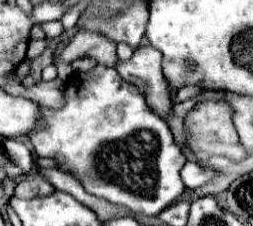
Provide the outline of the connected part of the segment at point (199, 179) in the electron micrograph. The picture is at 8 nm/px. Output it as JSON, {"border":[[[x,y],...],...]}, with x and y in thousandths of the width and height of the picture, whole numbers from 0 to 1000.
{"border":[[[735,717],[727,743],[719,743],[719,805],[727,805],[735,832],[806,823],[838,779],[846,779],[846,752],[806,743],[806,735],[775,726],[775,717]]]}

